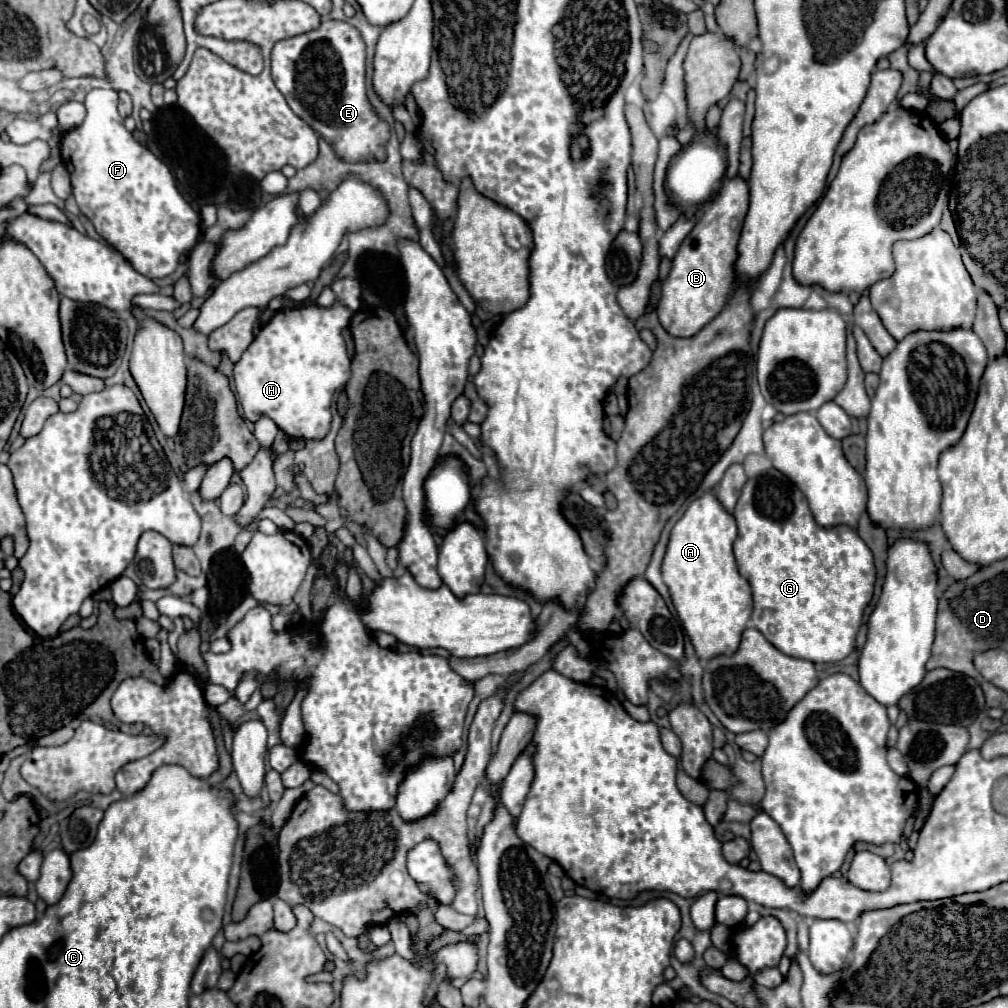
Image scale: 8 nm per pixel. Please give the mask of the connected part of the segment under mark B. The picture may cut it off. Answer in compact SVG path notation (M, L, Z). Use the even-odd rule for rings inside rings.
M736 175L724 179L718 197L710 201L694 229L682 241L672 259L672 269L662 283L662 297L658 303L658 319L662 327L674 337L692 337L706 327L726 305L734 281L734 261L738 257L736 245L742 223L748 213L748 183Z

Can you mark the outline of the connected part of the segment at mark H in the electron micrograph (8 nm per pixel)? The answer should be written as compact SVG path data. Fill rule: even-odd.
M338 301L330 309L318 305L298 305L276 311L272 319L260 327L252 345L234 365L236 399L242 405L244 419L256 423L260 417L268 417L292 439L324 439L332 423L332 395L350 379L350 357L346 353L346 343L340 333L342 327L350 323L350 317L352 311L342 307Z

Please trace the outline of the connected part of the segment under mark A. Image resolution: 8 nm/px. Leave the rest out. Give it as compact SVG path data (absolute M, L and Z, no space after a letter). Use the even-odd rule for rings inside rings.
M704 491L700 499L692 501L670 531L662 561L662 579L670 589L678 619L700 659L732 655L752 613L750 583L738 573L732 553L734 539L736 519L722 507L714 491Z

